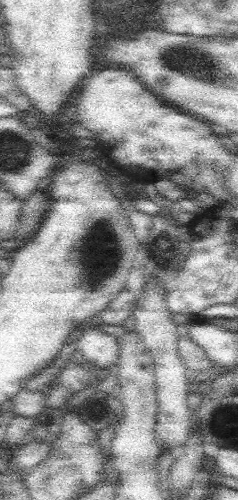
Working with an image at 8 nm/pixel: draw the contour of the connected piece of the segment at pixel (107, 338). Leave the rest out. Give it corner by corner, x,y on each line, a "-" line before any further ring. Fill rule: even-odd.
99,324
86,327
75,343
86,360
98,368
113,370
118,365
120,338
100,330

